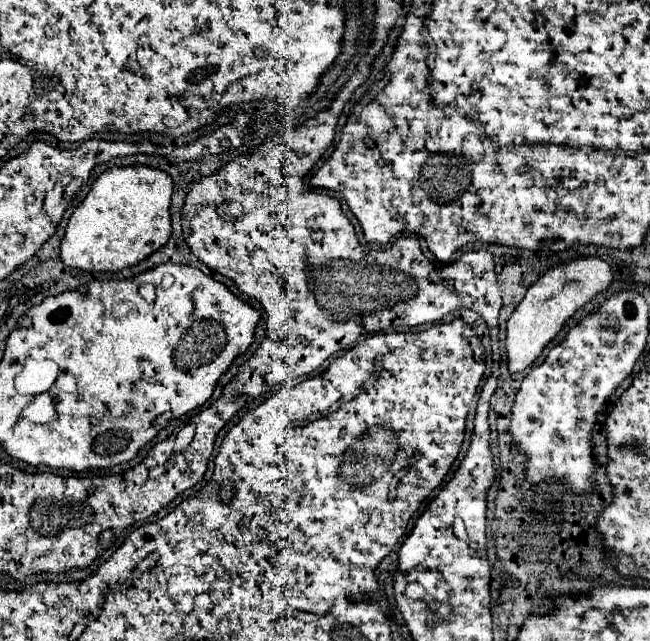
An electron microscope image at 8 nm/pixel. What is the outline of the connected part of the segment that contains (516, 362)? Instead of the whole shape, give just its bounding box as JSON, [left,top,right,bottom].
[506,257,612,373]

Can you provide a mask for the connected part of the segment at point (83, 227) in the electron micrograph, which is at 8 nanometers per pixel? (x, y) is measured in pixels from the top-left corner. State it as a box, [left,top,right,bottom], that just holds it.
[60,167,172,271]

